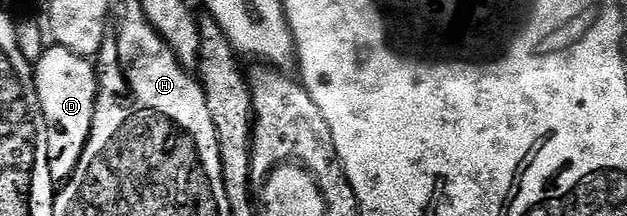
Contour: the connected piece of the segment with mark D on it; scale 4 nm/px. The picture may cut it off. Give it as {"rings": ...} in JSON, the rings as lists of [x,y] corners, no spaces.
{"rings":[[[59,45],[47,48],[34,65],[38,101],[48,126],[48,156],[53,180],[67,181],[86,149],[94,125],[97,74],[91,58]]]}

